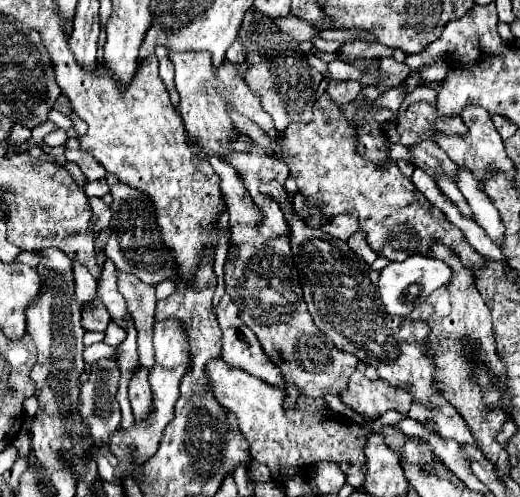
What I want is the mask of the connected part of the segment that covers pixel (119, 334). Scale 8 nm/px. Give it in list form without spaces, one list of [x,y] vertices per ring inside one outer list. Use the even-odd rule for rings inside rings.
[[[107,327],[107,331],[105,331],[105,343],[113,345],[113,347],[121,345],[125,341],[125,337],[127,337],[127,333],[121,327]]]

